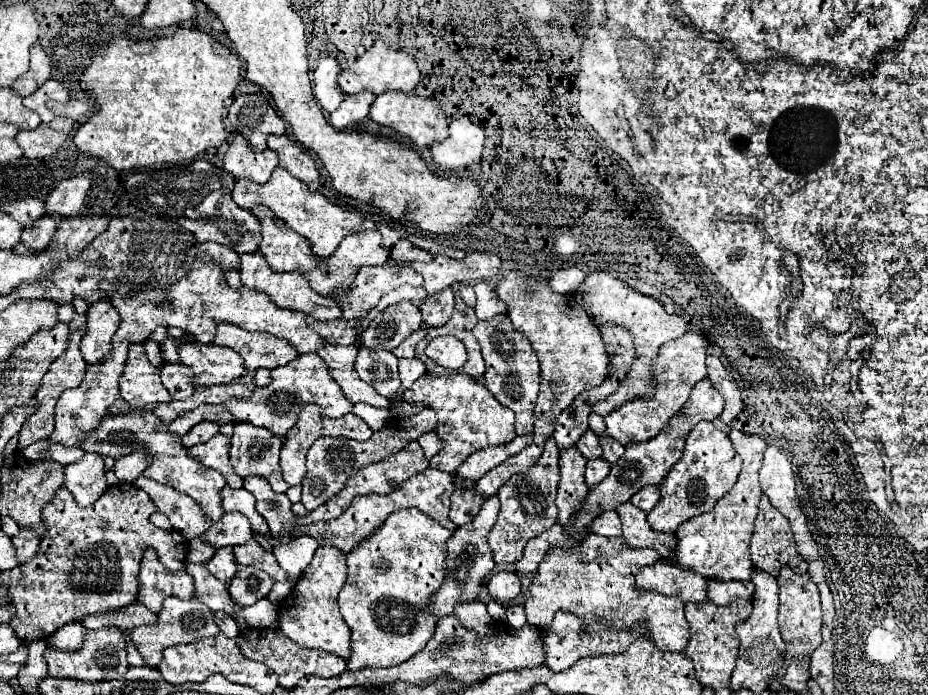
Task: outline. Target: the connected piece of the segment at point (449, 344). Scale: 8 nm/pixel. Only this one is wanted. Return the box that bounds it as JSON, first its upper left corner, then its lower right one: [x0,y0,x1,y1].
[425,336,467,370]

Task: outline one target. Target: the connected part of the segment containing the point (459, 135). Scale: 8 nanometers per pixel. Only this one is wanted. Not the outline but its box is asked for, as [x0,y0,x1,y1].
[431,118,485,170]

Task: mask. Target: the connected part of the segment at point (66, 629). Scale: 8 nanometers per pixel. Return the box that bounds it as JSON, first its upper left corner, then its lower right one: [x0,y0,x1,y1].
[47,622,85,650]

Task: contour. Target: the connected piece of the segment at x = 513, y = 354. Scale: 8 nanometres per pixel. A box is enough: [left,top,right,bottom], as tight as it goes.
[473,314,539,436]

